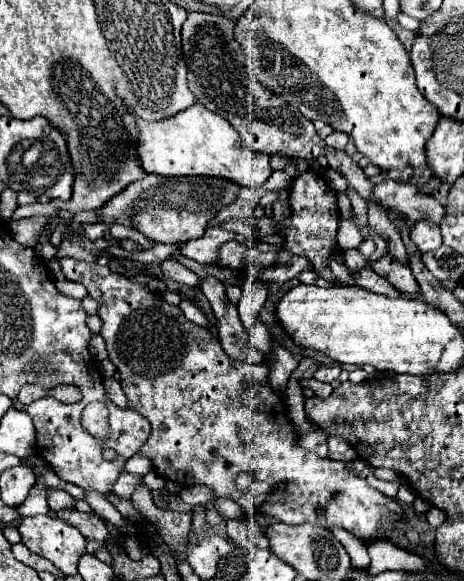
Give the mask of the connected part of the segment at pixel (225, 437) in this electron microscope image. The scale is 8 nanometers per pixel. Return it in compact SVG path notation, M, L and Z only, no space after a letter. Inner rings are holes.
M64 257L60 259L60 265L64 277L68 281L82 283L88 289L88 295L96 297L100 305L98 315L104 321L100 335L106 341L110 361L122 375L120 385L128 397L130 407L144 415L152 425L152 433L148 441L140 447L140 453L154 463L154 471L160 477L172 479L182 487L208 485L214 489L216 497L230 495L236 503L244 507L244 513L248 517L274 515L290 525L314 523L326 529L340 525L360 539L374 539L380 533L390 535L394 531L394 525L388 525L384 517L390 513L400 515L400 503L372 489L364 479L348 471L344 461L320 457L296 445L298 435L288 423L286 405L282 403L282 397L268 387L266 363L250 365L230 359L220 347L218 339L214 339L204 327L186 321L180 307L168 305L160 297L160 293L148 291L146 285L132 283L128 277L112 273L108 267L102 267L98 263ZM240 471L254 473L252 489L246 493L234 487L234 479ZM318 503L326 509L324 519L316 517Z

